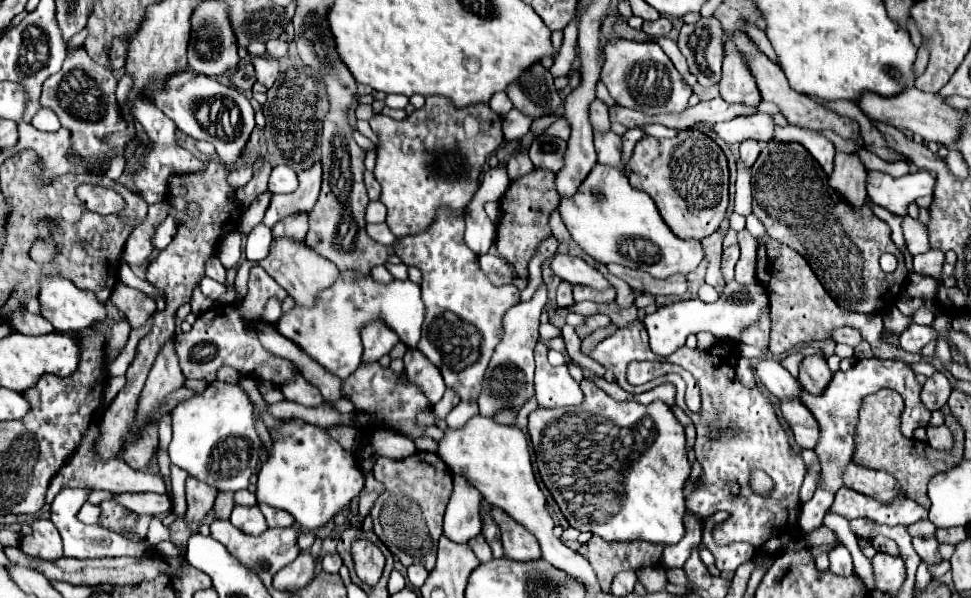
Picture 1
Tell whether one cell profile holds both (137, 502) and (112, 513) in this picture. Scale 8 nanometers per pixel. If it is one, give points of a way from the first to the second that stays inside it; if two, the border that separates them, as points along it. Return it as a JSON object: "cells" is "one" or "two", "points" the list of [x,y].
{"cells":"two","points":[[112,500],[116,501],[119,505],[125,507],[125,509],[133,511],[133,513],[138,513],[139,515],[152,516]]}

